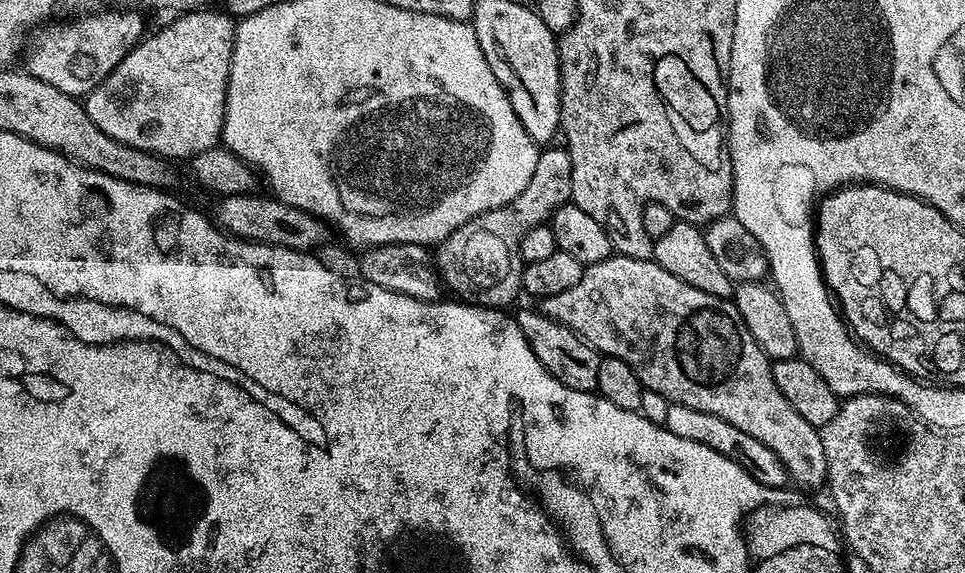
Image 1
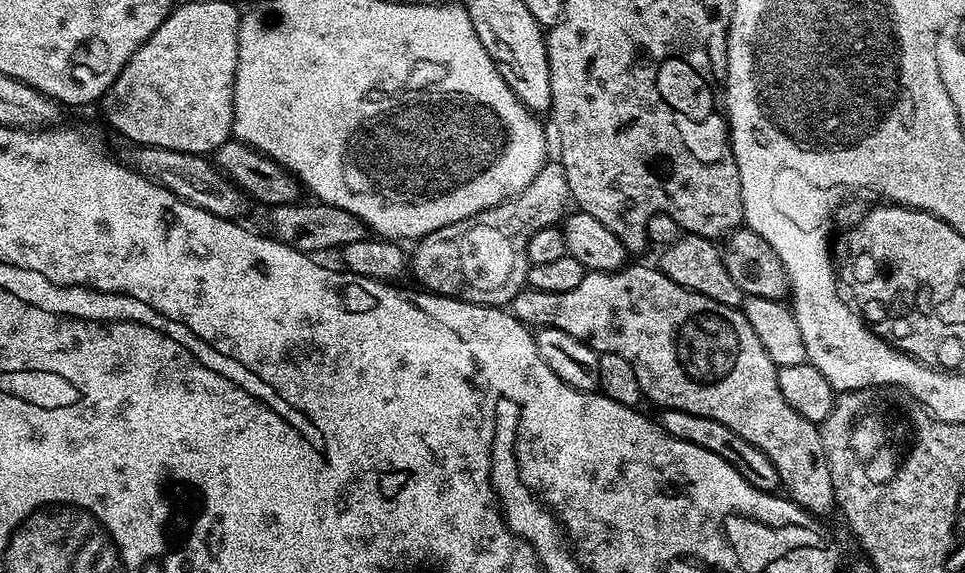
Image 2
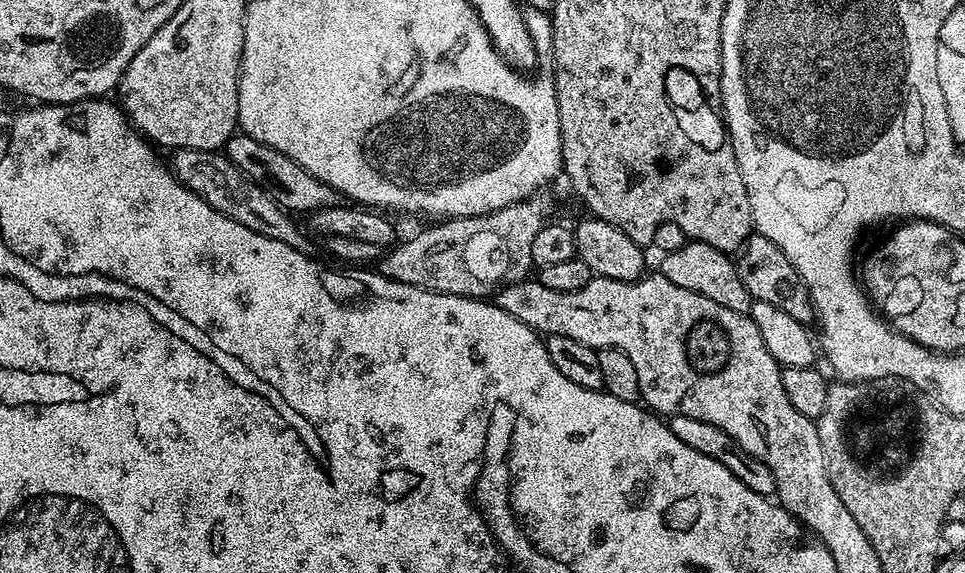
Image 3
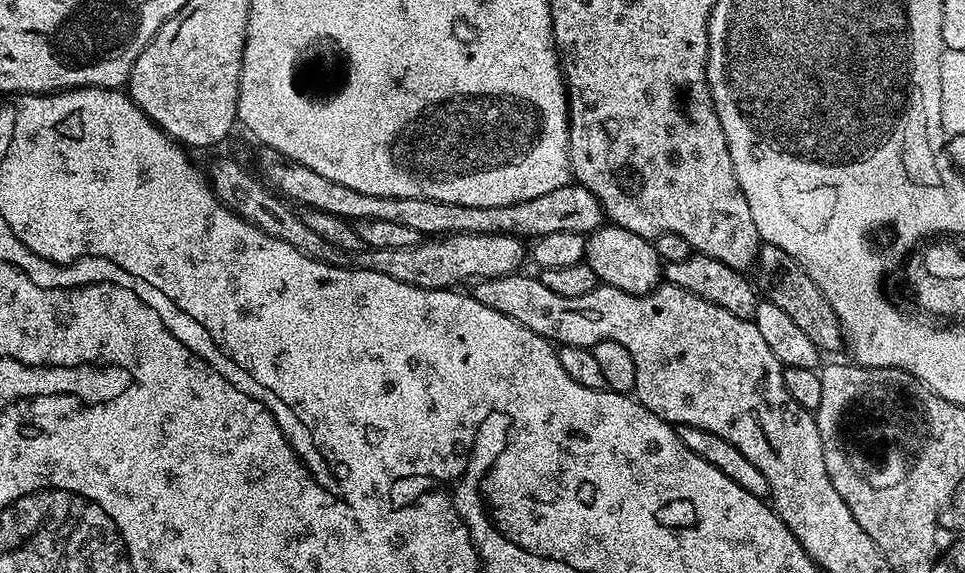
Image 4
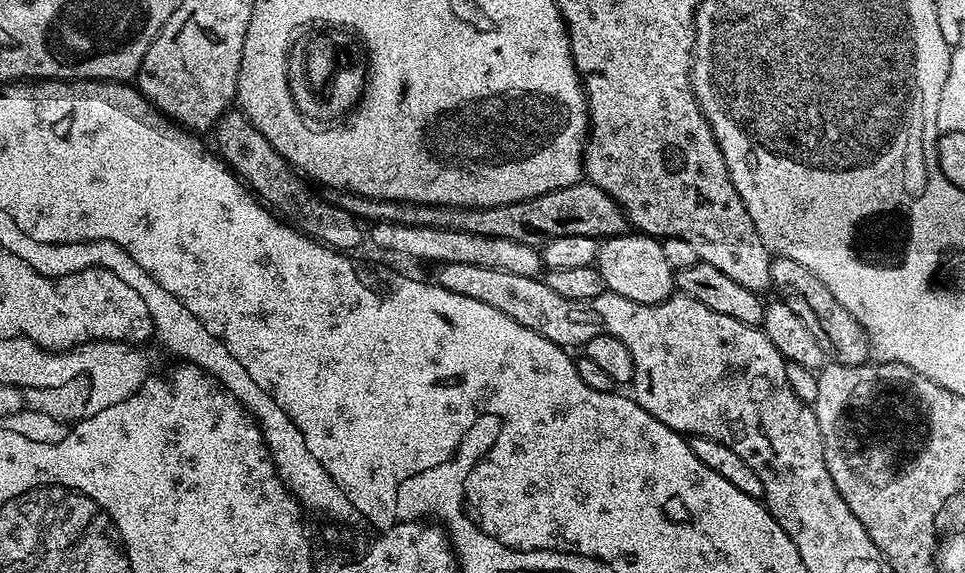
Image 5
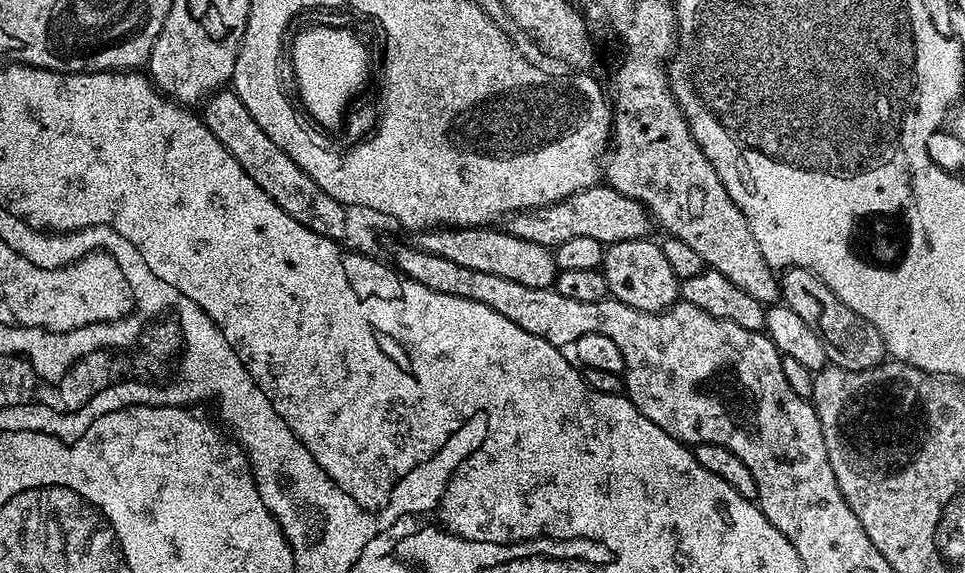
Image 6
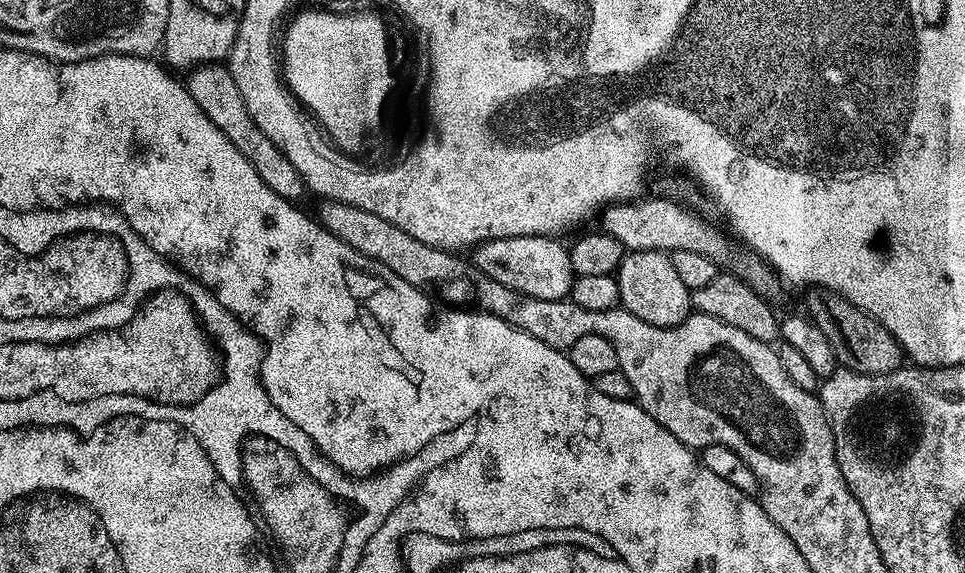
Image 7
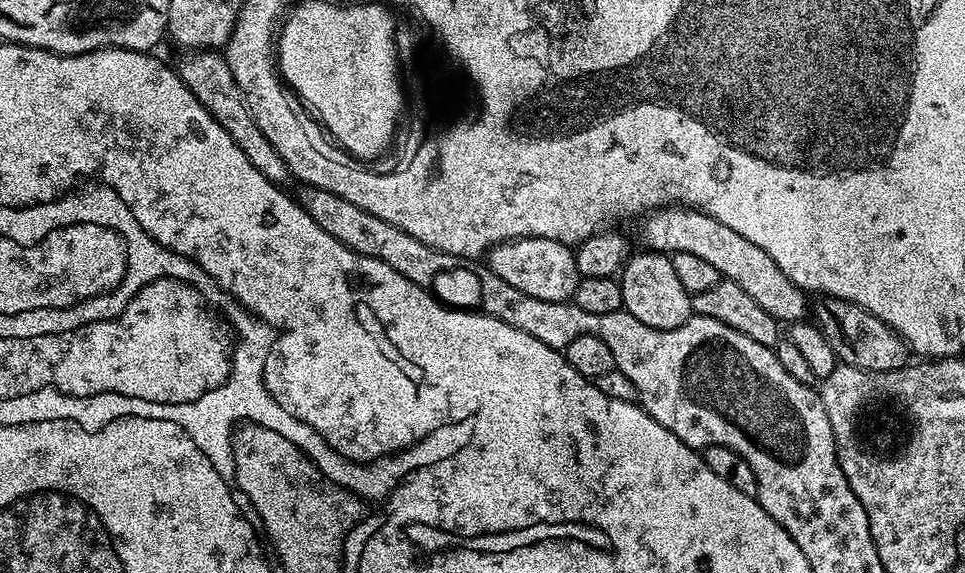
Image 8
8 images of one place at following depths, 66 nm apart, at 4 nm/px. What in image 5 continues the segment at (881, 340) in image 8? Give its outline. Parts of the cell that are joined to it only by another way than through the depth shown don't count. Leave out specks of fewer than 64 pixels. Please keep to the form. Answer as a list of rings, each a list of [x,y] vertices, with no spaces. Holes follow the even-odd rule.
[[[776,256],[770,266],[770,278],[775,299],[786,302],[786,306],[790,306],[791,312],[802,321],[806,330],[818,338],[818,346],[822,346],[829,361],[846,366],[869,363],[872,347],[864,327],[850,315],[846,306],[842,306],[842,302],[838,302],[838,298],[834,298],[834,294],[830,294],[830,290],[826,290],[826,286],[822,286],[819,278],[806,270],[806,266],[794,262],[794,258]]]

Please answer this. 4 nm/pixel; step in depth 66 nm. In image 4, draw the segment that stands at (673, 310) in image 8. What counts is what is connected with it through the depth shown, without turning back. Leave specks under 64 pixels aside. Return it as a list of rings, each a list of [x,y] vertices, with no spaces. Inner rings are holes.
[[[601,226],[595,232],[589,232],[584,241],[584,260],[594,270],[597,281],[600,284],[609,284],[618,290],[626,290],[626,294],[644,296],[652,292],[662,280],[662,261],[656,252],[655,243],[638,234],[630,234],[630,230],[615,226]]]

